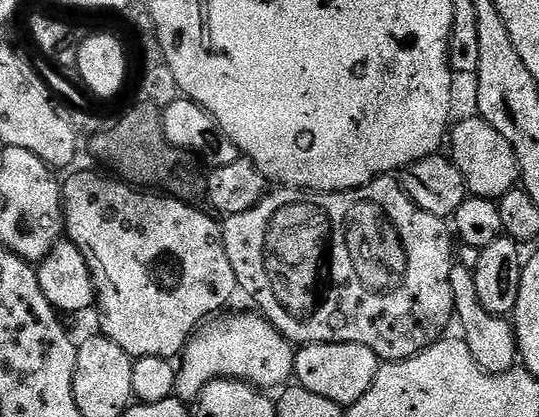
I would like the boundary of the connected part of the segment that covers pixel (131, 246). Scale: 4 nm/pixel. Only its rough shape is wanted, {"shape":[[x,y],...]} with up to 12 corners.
{"shape":[[62,184],[102,334],[182,356],[239,282],[206,210]]}

